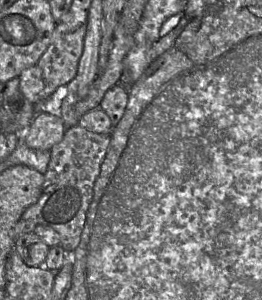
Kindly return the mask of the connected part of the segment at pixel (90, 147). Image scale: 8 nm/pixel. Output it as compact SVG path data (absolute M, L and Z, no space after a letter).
M79 124L67 128L63 139L50 150L50 161L44 173L44 185L39 199L26 208L22 214L21 219L31 220L36 224L53 228L59 234L60 246L68 253L68 256L79 244L86 214L93 198L94 183L99 175L101 163L105 158L110 140L111 133L92 132Z

